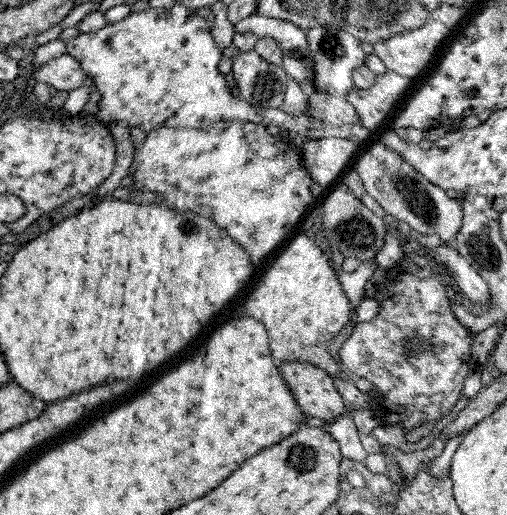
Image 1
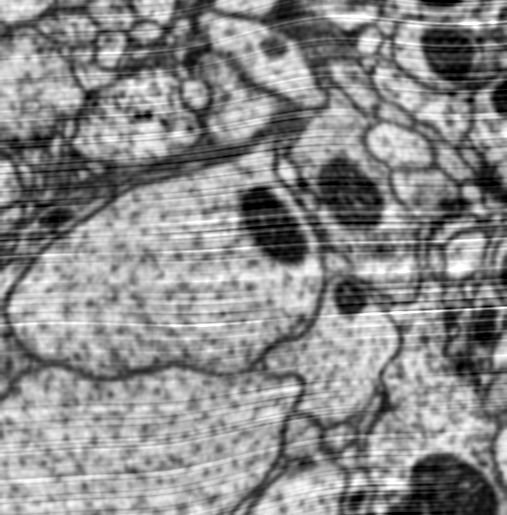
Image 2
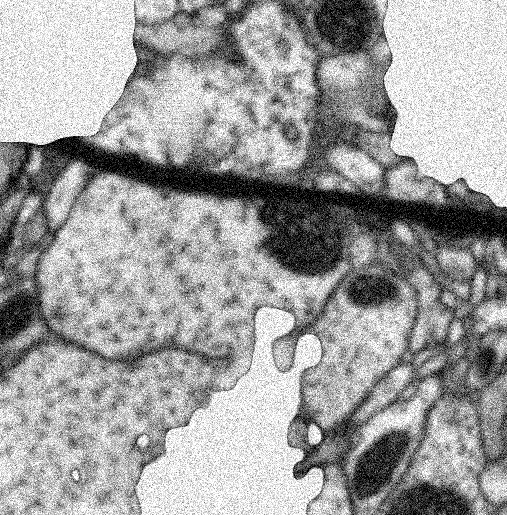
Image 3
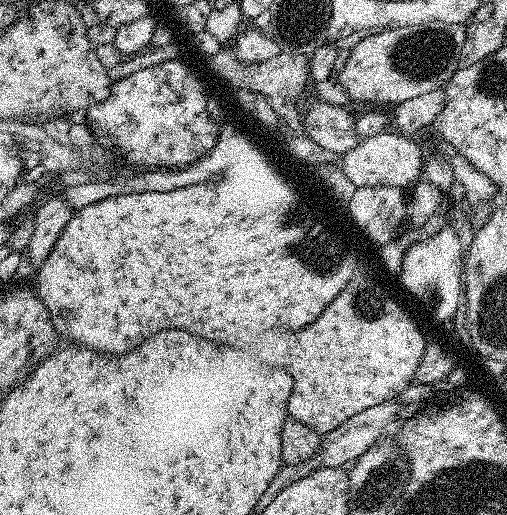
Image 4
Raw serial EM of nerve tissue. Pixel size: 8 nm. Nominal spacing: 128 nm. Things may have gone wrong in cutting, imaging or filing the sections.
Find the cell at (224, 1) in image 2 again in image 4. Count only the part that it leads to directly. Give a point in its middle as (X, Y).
(225, 26)

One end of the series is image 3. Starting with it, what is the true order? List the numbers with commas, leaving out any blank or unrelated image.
3, 4, 2, 1

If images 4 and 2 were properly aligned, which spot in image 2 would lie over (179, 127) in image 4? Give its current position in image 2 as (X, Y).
(157, 125)

